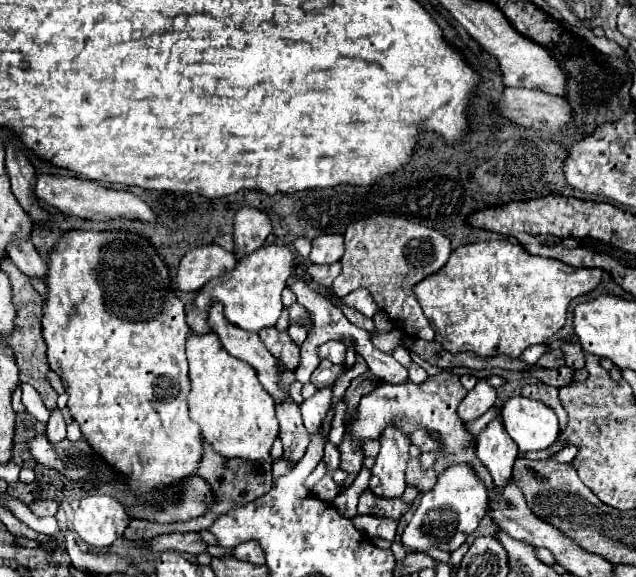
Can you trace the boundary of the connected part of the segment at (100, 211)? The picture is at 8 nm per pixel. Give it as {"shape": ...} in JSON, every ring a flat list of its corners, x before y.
{"shape":[[38,175,36,197,48,205,60,209,64,215,74,215,88,221,110,221,110,219,140,219,144,223,156,223,156,213,134,193,102,187,94,181,82,181,74,177,56,177,56,175]]}

